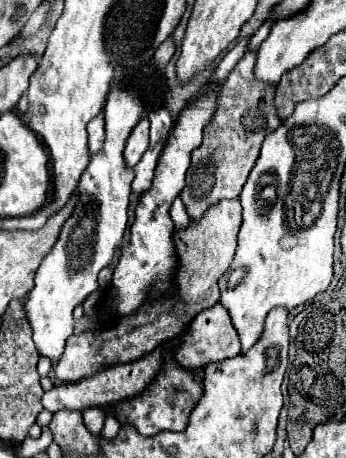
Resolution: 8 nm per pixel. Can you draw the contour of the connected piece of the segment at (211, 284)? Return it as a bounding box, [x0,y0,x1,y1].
[55,199,241,381]

